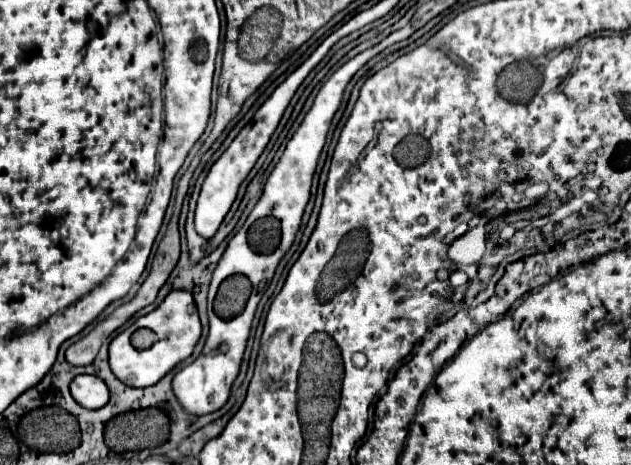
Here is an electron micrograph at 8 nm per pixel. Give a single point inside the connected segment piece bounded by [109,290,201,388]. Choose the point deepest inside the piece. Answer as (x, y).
(175, 320)

